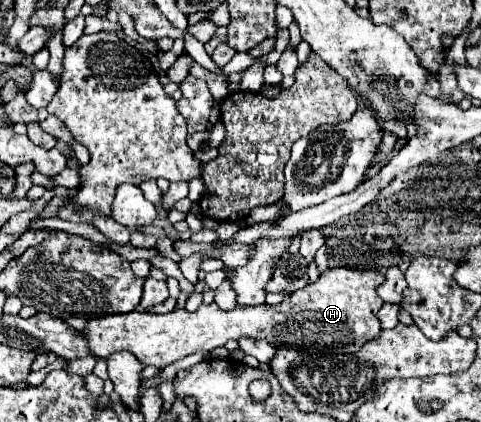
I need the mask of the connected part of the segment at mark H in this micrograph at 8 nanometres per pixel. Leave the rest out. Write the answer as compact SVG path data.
M351 268L325 270L317 282L307 284L301 290L291 292L281 304L263 306L237 306L233 310L221 310L215 302L201 304L195 312L175 308L167 314L127 312L93 318L83 330L89 338L89 350L93 356L107 358L113 352L129 350L141 364L165 368L167 364L181 360L193 352L211 352L217 346L225 346L227 340L239 338L263 338L273 348L291 348L299 352L357 352L365 342L373 340L381 332L377 312L383 300L377 294L377 286L383 282L383 274Z

